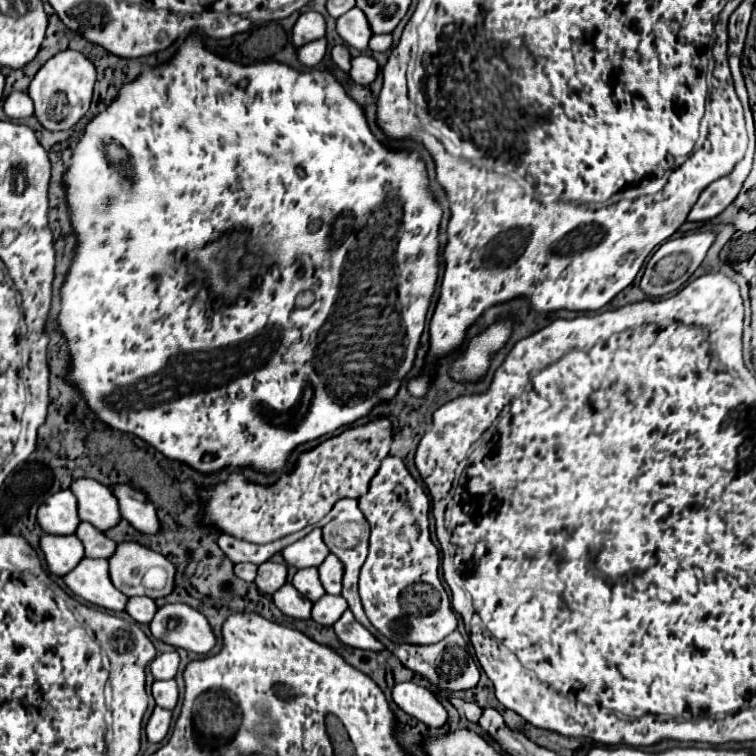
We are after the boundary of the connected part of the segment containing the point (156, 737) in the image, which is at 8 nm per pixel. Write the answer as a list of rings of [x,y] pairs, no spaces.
[[[156,706],[148,724],[146,724],[146,736],[148,742],[162,742],[170,730],[170,710]]]

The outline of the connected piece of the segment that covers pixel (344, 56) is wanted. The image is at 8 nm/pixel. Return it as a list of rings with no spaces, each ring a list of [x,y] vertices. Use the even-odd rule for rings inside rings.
[[[334,46],[332,48],[332,60],[336,62],[336,66],[344,72],[350,72],[350,62],[352,62],[352,54],[348,50],[348,46]]]

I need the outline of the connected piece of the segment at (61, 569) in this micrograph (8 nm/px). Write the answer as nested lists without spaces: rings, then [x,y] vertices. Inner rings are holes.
[[[44,534],[40,540],[48,570],[56,576],[66,576],[84,558],[84,546],[78,536],[50,536]]]

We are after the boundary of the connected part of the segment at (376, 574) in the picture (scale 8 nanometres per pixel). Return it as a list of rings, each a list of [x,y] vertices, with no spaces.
[[[386,456],[380,462],[376,476],[370,482],[370,490],[358,500],[362,514],[370,524],[370,554],[360,572],[360,598],[370,622],[392,642],[404,644],[434,644],[456,630],[458,618],[452,610],[450,598],[438,578],[440,556],[438,548],[430,540],[428,530],[428,496],[422,486],[410,476],[404,462],[394,456]]]

